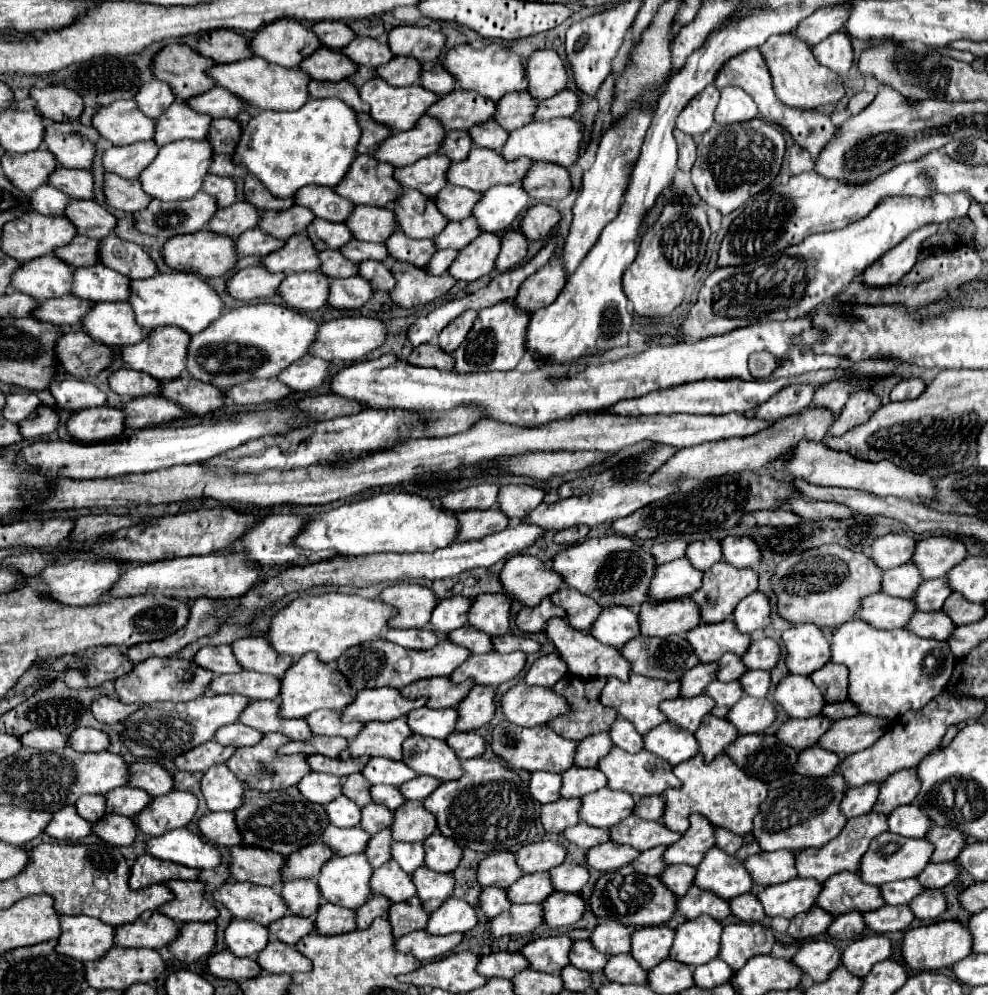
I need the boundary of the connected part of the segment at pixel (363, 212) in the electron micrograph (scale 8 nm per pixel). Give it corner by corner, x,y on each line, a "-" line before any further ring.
358,205
344,221
346,227
350,227
350,233
358,241
372,241
382,243
390,237
390,233
396,229
394,225
394,213
386,207
368,207

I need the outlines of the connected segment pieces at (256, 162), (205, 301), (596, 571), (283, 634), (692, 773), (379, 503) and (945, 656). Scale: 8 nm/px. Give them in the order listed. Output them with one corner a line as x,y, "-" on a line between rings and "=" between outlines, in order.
308,99
298,111
260,111
242,127
232,161
254,175
272,195
292,197
304,185
334,187
354,161
360,139
356,113
338,99
=
158,273
148,279
130,281
130,295
126,303
132,305
136,323
152,331
160,325
174,325
184,331
200,333
210,325
210,321
222,315
222,301
220,297
194,273
=
600,537
600,539
586,539
584,543
570,545
556,553
552,559
552,569
562,575
562,581
582,591
584,595
590,595
598,605
610,607
610,605
636,605
646,601
648,583
654,573
654,559
650,553
646,553
644,547
636,545
628,537
=
326,593
326,595
300,595
284,609
280,609
266,631
266,641
274,647
274,651
290,655
292,659
302,657
308,651
314,651
318,659
324,663
336,661
348,647
380,639
382,629
388,619
394,615
394,607
382,601
362,599
358,595
342,595
342,593
=
694,755
692,759
676,765
674,775
682,781
682,787
664,791
666,815
662,815
662,823
676,833
684,833
688,829
690,813
700,813
714,827
736,835
746,835
752,829
752,819
758,813
758,805
768,795
766,785
760,779
748,777
744,771
740,771
728,755
718,755
712,763
704,763
702,755
=
386,491
364,501
342,505
328,513
316,515
304,531
294,539
302,549
322,551
336,549
340,555
370,555
370,553
404,553
400,549
440,549
458,539
458,519
452,511
436,507
430,499
=
854,619
840,625
830,637
830,661
848,667
848,701
856,703
860,713
898,719
906,711
920,711
944,691
956,657
946,641
916,637
906,629
882,631

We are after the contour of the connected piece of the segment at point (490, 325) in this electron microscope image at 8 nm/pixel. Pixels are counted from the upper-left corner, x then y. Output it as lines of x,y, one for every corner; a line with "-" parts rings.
514,301
498,303
494,307
486,307
478,313
478,321
466,335
464,343
456,349
456,371
460,373
476,373
476,371
510,371
518,365
520,357
526,353
526,327
530,315
522,315
522,311
514,311

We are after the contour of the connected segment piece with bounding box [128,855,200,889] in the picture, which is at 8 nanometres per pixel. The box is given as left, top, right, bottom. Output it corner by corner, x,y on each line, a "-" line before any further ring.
142,855
134,861
130,867
130,879
128,887
130,889
142,889
154,883
164,883
168,879
198,879
198,869
182,867
170,861
160,861
150,855

